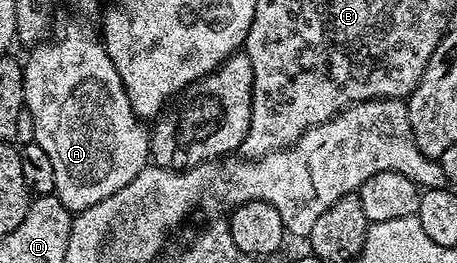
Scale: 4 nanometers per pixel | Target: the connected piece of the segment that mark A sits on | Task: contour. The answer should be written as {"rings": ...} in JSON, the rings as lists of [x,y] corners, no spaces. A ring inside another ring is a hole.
{"rings":[[[71,33],[68,37],[63,37],[60,41],[55,41],[52,45],[44,44],[42,47],[35,47],[30,50],[31,58],[25,61],[23,65],[23,104],[25,106],[26,116],[31,117],[31,125],[35,128],[33,139],[41,147],[45,147],[45,155],[49,155],[50,161],[53,162],[53,179],[55,180],[54,196],[59,198],[59,202],[66,209],[72,211],[82,211],[101,203],[109,195],[121,191],[125,183],[129,183],[142,171],[143,166],[148,164],[147,157],[147,133],[143,130],[144,122],[136,117],[133,107],[127,98],[125,87],[121,83],[121,75],[117,75],[117,67],[109,59],[107,50],[100,38],[90,37],[87,33]]]}

